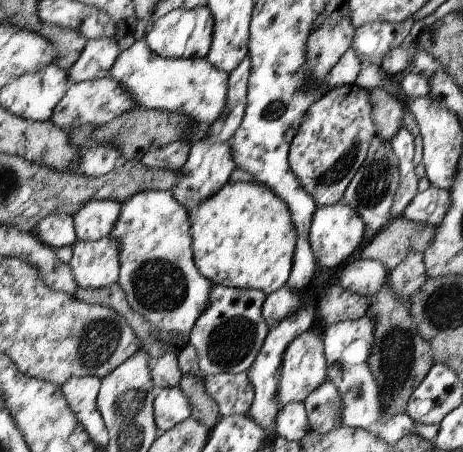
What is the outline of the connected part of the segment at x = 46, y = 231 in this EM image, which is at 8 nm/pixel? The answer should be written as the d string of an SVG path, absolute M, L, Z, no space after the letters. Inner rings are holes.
M50 214L35 227L34 235L47 246L58 249L71 246L77 241L74 218L68 214Z

